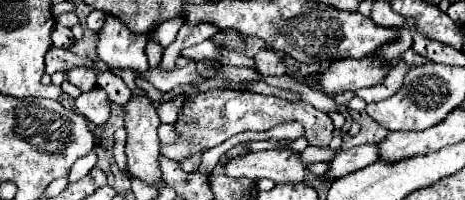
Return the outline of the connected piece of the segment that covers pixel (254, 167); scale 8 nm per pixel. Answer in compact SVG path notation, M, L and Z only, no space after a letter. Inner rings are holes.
M263 150L231 160L225 164L225 172L229 178L249 178L255 182L269 178L277 184L297 184L305 180L307 164L293 150Z

